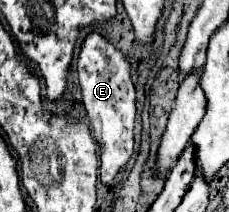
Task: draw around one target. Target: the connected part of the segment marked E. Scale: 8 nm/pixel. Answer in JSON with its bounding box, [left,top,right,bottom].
[77,33,135,185]

